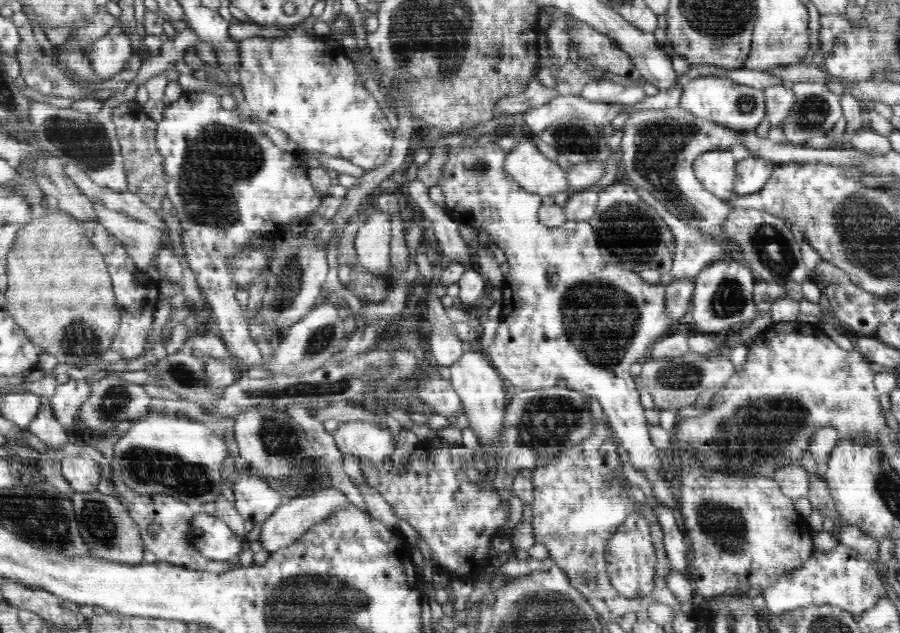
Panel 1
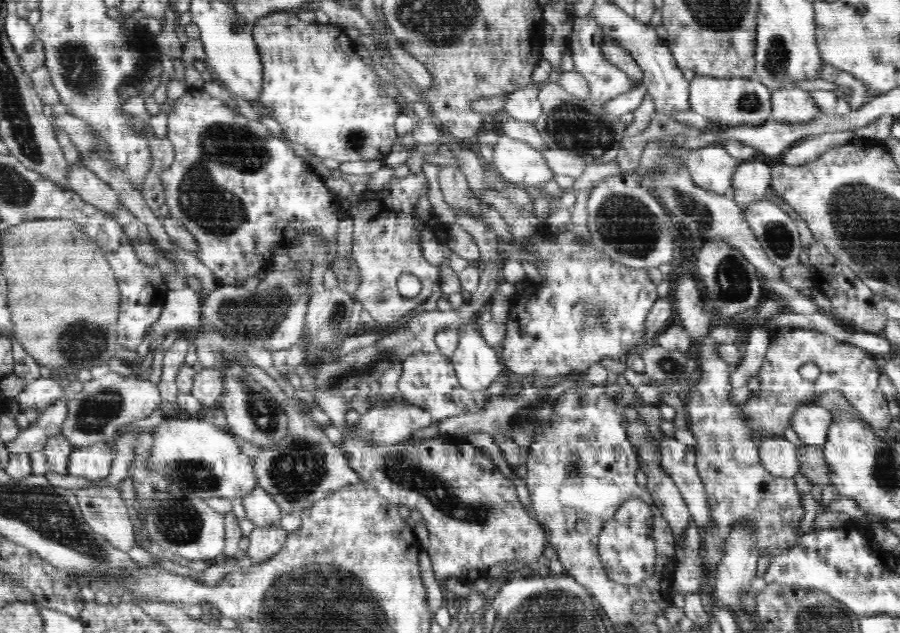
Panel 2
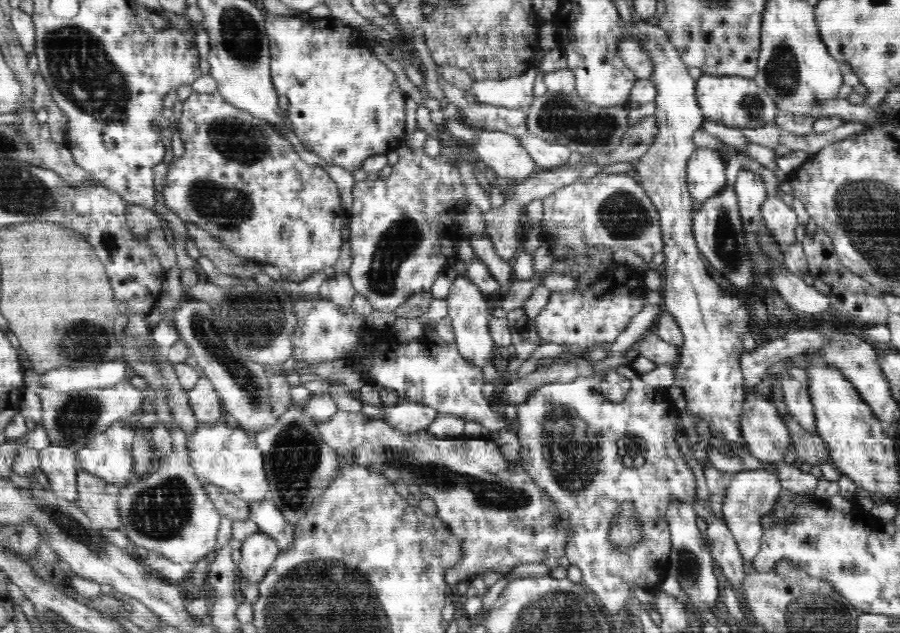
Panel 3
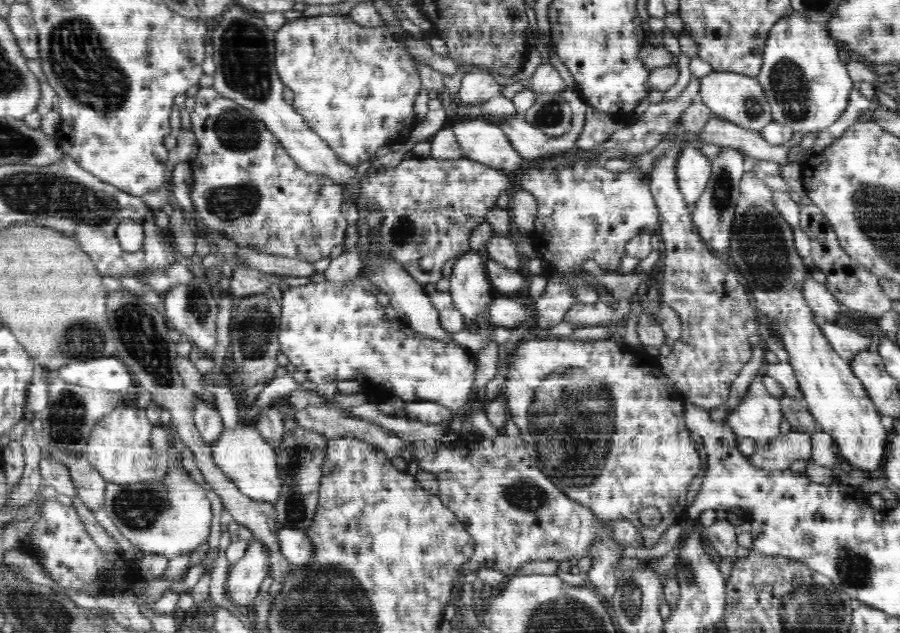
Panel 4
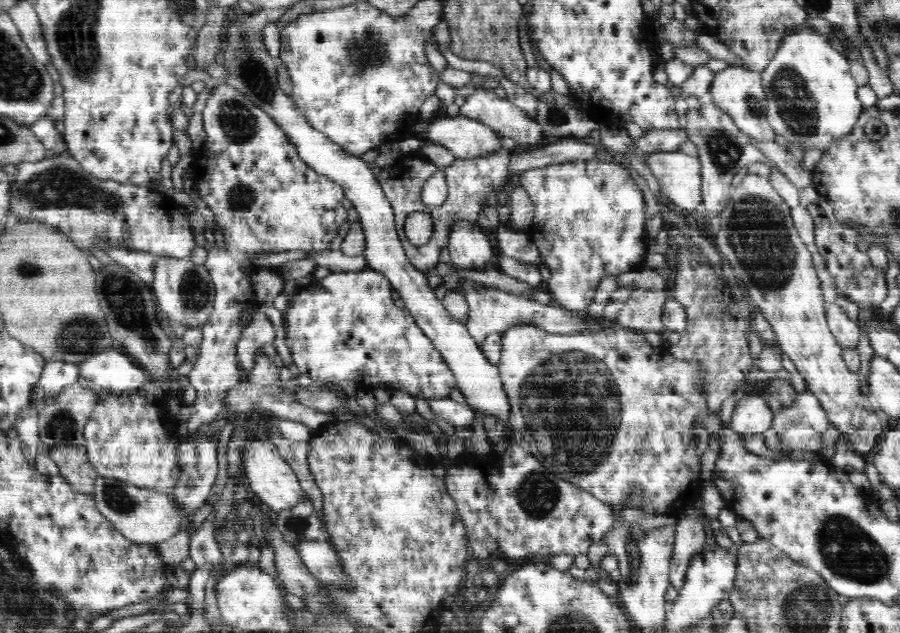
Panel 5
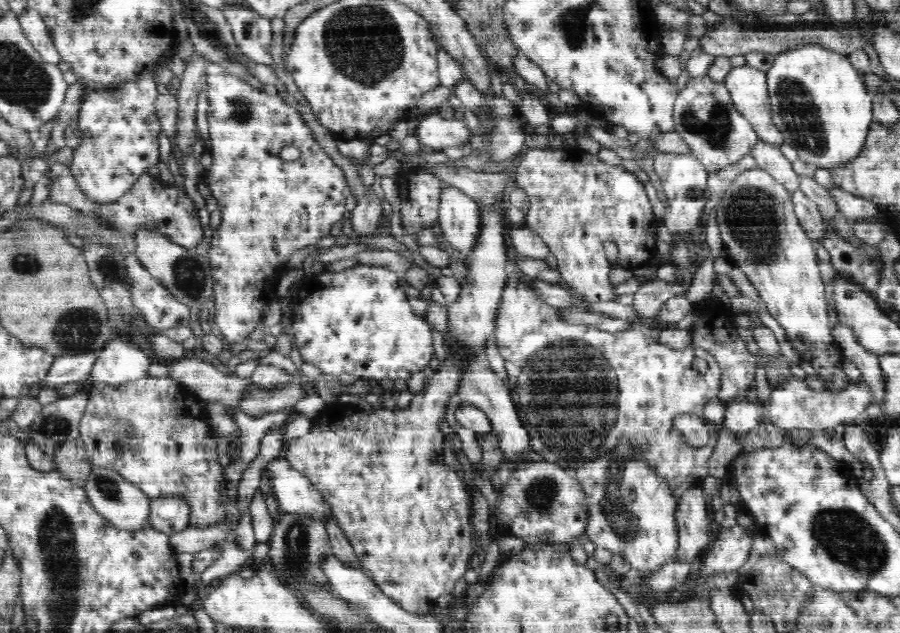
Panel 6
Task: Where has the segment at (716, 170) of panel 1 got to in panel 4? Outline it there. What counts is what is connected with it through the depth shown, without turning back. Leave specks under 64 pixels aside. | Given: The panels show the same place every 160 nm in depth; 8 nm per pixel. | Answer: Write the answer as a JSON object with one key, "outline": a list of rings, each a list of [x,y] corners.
{"outline":[[[688,144],[682,149],[676,160],[676,179],[688,204],[698,202],[704,194],[710,174],[712,174],[712,160],[706,157],[696,145]]]}

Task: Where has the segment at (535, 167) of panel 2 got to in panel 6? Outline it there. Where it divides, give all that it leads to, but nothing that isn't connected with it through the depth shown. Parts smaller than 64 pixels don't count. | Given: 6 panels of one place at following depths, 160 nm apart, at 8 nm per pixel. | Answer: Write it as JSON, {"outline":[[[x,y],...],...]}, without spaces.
{"outline":[[[429,113],[419,118],[419,124],[413,134],[428,151],[442,151],[452,146],[460,146],[473,137],[472,131],[464,121]]]}

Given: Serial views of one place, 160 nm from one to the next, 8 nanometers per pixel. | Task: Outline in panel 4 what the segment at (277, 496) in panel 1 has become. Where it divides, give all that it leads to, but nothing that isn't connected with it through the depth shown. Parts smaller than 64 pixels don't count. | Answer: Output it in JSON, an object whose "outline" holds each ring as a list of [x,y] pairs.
{"outline":[[[278,525],[277,541],[282,557],[292,565],[302,565],[314,558],[314,547],[302,530]]]}

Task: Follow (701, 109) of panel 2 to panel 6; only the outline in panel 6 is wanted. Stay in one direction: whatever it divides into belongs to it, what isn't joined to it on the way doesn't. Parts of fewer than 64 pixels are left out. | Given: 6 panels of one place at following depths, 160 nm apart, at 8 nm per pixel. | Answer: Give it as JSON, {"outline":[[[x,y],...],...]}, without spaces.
{"outline":[[[748,65],[732,67],[723,82],[736,110],[753,126],[759,140],[780,146],[784,137],[770,116],[766,73]]]}

